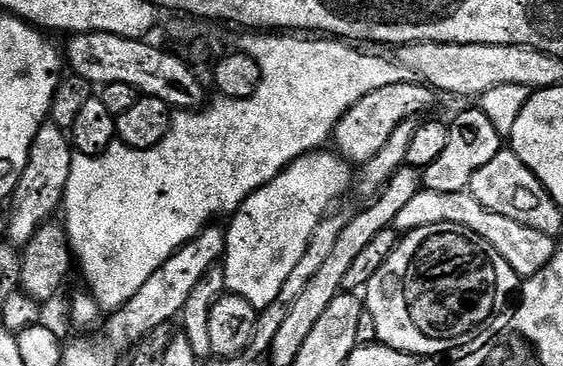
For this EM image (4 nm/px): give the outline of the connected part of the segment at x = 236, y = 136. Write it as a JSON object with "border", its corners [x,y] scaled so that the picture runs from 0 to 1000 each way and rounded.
{"border":[[[524,93],[497,98],[503,101],[490,115],[488,131],[448,128],[444,134],[446,156],[456,169],[456,180],[464,180],[464,202],[467,205],[456,257],[449,257],[433,273],[382,268],[382,276],[377,270],[373,281],[352,301],[313,303],[304,320],[300,366],[293,366],[290,385],[265,410],[236,410],[229,399],[206,388],[194,396],[178,426],[144,426],[139,421],[130,426],[119,522],[112,536],[108,568],[112,579],[119,577],[115,620],[119,645],[126,656],[126,686],[131,708],[137,713],[139,730],[140,721],[147,730],[147,754],[155,762],[156,776],[153,784],[185,855],[195,858],[208,850],[210,842],[218,842],[222,825],[229,825],[229,814],[236,814],[236,803],[243,803],[243,792],[250,792],[250,781],[258,781],[258,770],[265,770],[265,760],[272,760],[277,738],[306,694],[330,672],[343,650],[350,650],[350,639],[377,607],[387,604],[382,601],[387,590],[409,593],[432,560],[435,541],[442,541],[442,530],[449,530],[464,508],[485,497],[485,486],[492,486],[522,437],[572,407],[579,396],[574,391],[579,383],[583,391],[593,374],[599,333],[606,333],[606,322],[615,306],[627,290],[634,290],[634,279],[641,279],[641,268],[648,268],[648,257],[663,257],[663,246],[679,246],[684,235],[705,235],[712,224],[732,224],[734,219],[730,197],[719,191],[719,180],[702,172],[700,161],[687,156],[686,164],[680,153],[657,153],[652,142],[636,142],[631,134],[636,128],[616,115],[604,115],[595,104],[529,109],[524,101],[529,96]]]}

